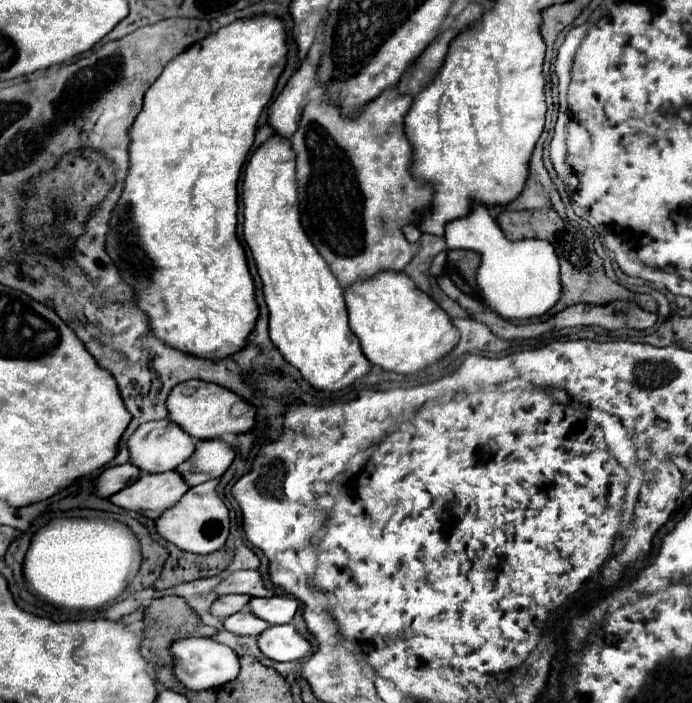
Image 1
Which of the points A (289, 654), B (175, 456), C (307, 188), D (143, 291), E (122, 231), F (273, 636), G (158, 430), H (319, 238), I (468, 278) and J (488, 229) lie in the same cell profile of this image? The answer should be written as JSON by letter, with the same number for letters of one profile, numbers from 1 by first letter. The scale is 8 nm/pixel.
{"A":1,"B":2,"C":3,"D":4,"E":4,"F":1,"G":2,"H":3,"I":5,"J":6}

